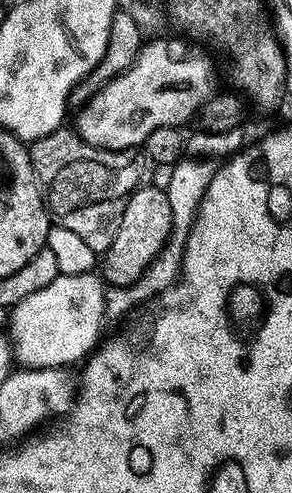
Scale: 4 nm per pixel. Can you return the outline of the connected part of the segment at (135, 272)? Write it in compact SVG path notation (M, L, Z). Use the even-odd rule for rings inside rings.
M142 184L129 195L115 232L111 248L107 248L99 258L99 274L110 287L129 288L133 281L140 279L148 271L149 265L160 255L173 232L171 204L160 185Z

